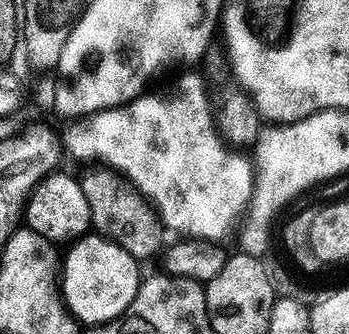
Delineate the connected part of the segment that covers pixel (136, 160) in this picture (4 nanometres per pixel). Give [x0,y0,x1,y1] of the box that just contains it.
[60,70,256,242]

